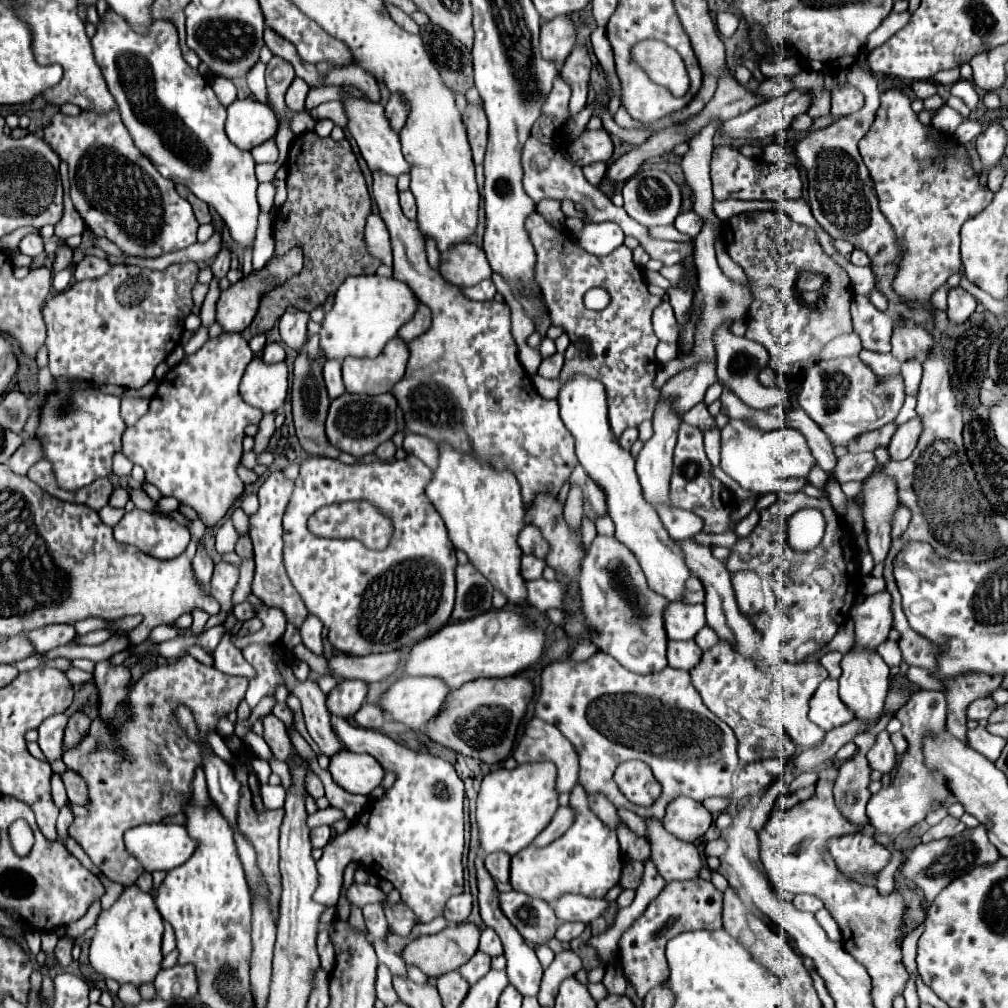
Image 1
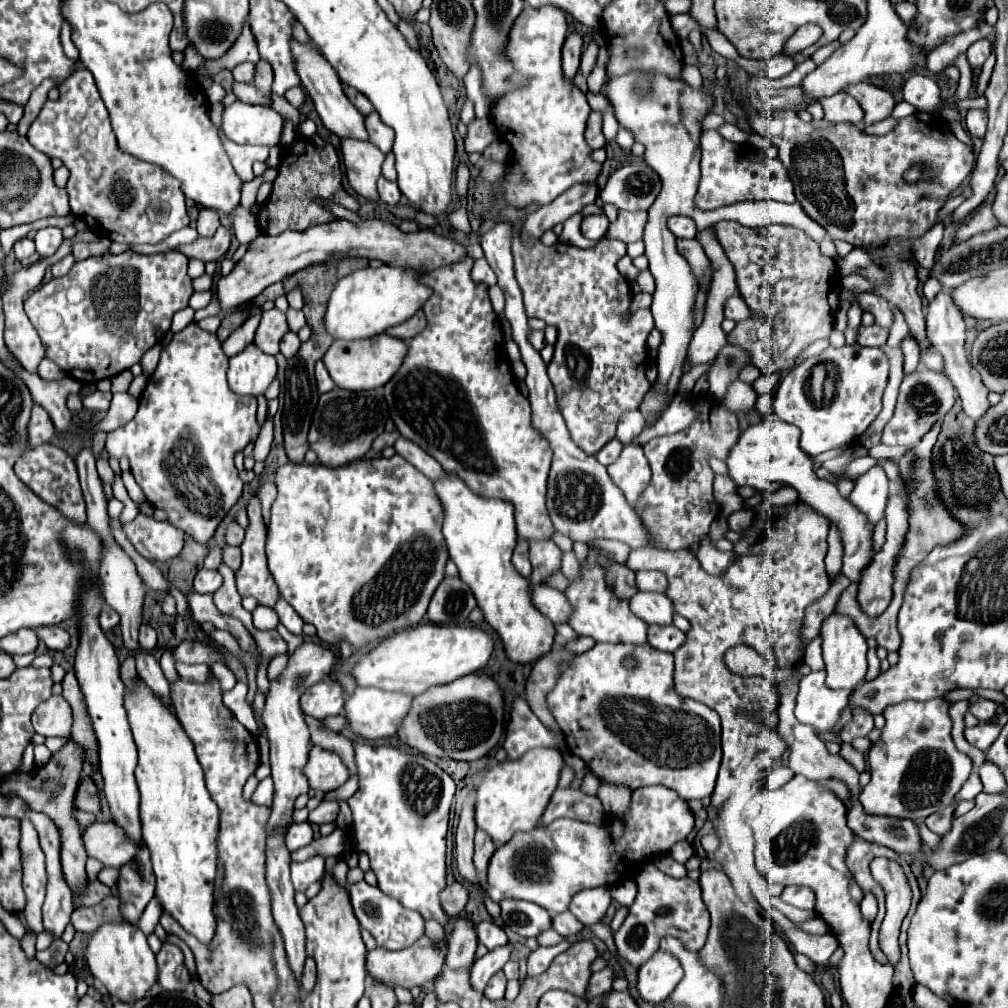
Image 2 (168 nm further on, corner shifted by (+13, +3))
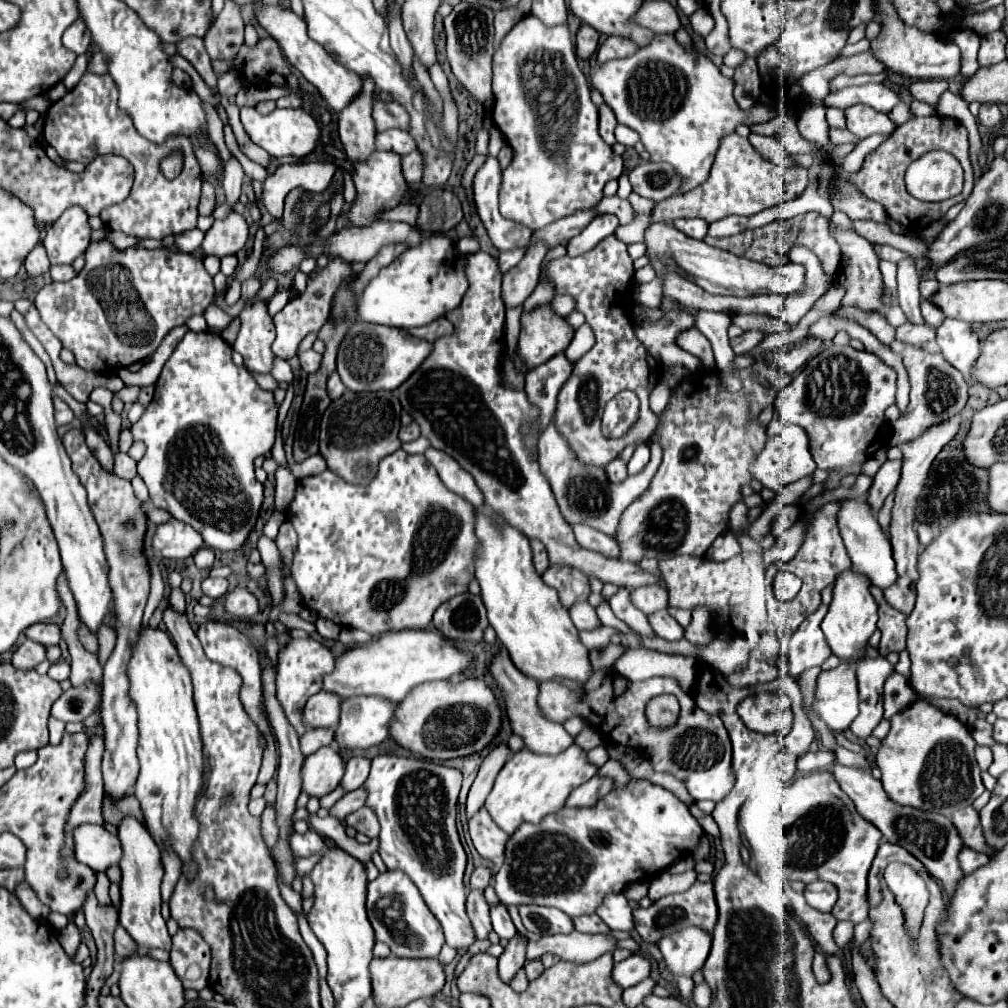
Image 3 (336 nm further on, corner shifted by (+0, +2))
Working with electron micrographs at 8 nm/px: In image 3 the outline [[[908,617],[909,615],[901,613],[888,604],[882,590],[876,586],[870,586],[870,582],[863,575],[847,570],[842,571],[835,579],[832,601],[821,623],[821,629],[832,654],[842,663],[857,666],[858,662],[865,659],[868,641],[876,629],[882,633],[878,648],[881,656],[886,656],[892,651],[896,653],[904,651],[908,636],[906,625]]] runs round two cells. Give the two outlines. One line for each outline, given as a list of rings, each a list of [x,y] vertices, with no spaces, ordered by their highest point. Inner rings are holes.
[[[851,570],[842,571],[835,579],[832,601],[821,623],[826,642],[840,662],[857,666],[866,657],[866,647],[877,629],[878,606],[869,591],[870,582]]]
[[[869,586],[869,591],[878,606],[877,629],[881,634],[879,652],[881,656],[886,656],[892,651],[901,653],[907,644],[908,627],[906,621],[909,615],[901,613],[887,603],[883,597],[882,590],[876,586]]]

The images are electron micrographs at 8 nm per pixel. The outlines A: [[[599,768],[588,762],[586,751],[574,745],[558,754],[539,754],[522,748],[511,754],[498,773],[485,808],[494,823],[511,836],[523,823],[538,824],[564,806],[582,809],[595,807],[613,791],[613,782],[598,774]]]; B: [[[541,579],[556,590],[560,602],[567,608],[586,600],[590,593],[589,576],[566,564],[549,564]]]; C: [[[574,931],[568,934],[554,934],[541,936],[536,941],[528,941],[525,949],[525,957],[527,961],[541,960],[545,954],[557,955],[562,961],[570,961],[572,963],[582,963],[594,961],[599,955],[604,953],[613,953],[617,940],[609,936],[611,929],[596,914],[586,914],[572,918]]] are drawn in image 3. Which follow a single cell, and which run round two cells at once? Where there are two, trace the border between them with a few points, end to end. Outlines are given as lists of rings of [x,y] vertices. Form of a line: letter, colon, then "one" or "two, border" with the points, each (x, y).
A: two, border (597, 774), (578, 786), (567, 797), (565, 805)
B: one
C: two, border (574, 930), (592, 934), (607, 934)

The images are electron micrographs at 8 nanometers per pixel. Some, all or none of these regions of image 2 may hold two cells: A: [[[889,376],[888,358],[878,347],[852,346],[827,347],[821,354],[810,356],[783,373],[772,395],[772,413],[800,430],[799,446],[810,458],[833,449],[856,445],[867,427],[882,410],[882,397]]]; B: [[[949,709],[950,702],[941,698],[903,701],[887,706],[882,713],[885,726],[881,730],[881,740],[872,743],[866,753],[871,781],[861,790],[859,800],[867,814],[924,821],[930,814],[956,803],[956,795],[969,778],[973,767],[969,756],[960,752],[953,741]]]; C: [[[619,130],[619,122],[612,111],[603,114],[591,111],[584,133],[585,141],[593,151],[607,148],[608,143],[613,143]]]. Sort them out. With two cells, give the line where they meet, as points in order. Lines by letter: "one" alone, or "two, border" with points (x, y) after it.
A: one
B: one
C: two, border (602, 114), (601, 130), (608, 142)

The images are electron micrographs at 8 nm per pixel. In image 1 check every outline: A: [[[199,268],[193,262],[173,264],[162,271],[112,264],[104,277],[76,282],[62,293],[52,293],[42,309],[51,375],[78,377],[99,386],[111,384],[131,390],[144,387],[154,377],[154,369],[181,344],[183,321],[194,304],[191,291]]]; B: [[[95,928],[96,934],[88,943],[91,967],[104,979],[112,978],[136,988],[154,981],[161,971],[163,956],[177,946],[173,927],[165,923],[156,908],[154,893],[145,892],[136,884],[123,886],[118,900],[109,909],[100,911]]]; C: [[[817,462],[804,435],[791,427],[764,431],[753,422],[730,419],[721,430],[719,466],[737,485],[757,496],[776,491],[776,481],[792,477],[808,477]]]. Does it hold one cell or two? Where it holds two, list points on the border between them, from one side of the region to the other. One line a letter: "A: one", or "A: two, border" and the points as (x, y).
A: one
B: two, border (165, 923), (160, 943), (160, 951), (163, 955)
C: one

